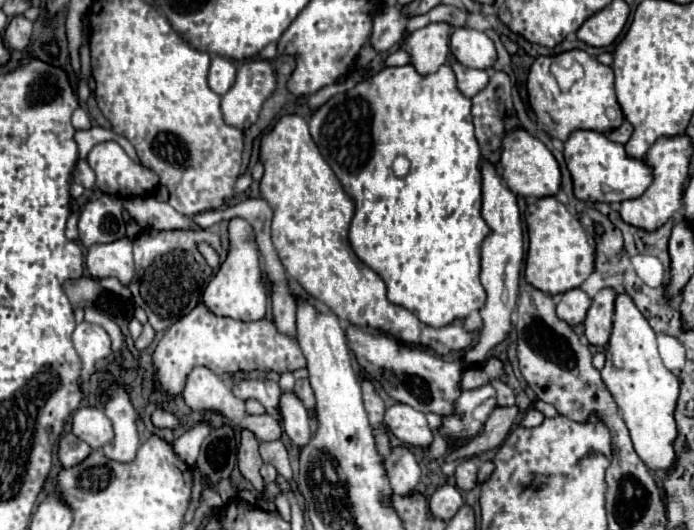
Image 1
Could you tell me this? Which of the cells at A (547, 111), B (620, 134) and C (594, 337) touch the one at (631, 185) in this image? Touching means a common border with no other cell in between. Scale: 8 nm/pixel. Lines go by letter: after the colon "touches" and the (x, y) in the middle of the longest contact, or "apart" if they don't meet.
A: touches (584, 129)
B: touches (613, 141)
C: apart

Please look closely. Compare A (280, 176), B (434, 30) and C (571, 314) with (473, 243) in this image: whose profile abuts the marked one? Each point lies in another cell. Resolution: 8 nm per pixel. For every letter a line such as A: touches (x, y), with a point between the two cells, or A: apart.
A: touches (353, 249)
B: touches (427, 73)
C: apart

